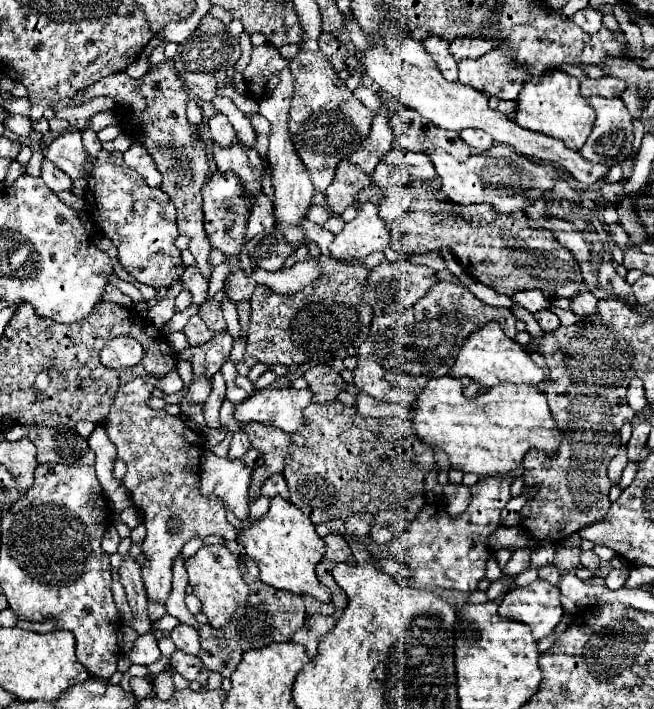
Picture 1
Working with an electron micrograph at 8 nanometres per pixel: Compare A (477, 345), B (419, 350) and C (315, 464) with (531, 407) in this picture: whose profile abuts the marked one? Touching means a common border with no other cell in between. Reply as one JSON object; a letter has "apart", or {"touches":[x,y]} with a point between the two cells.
{"A":{"touches":[509,383]},"B":{"touches":[426,384]},"C":{"touches":[418,436]}}

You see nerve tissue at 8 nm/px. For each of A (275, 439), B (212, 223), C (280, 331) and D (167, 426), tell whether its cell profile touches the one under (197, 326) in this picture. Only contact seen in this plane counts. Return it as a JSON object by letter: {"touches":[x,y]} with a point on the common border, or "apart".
{"A":"apart","B":"apart","C":"apart","D":"apart"}

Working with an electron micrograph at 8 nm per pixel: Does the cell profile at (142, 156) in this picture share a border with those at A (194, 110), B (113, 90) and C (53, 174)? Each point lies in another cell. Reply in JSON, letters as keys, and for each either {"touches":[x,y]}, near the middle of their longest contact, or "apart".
{"A":"apart","B":{"touches":[153,162]},"C":"apart"}

